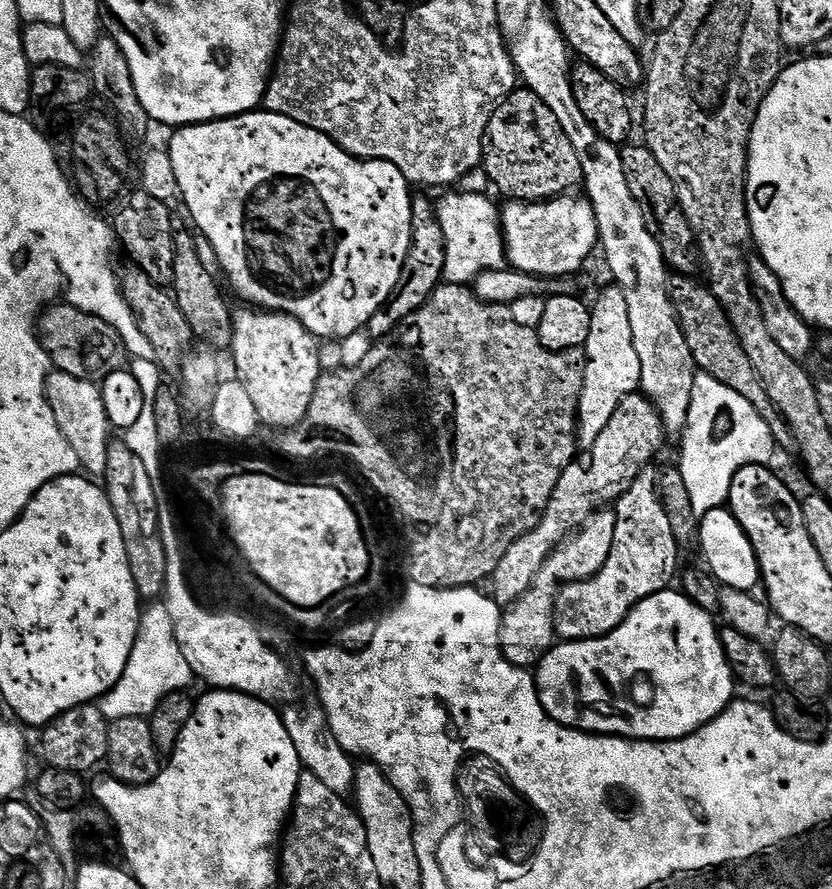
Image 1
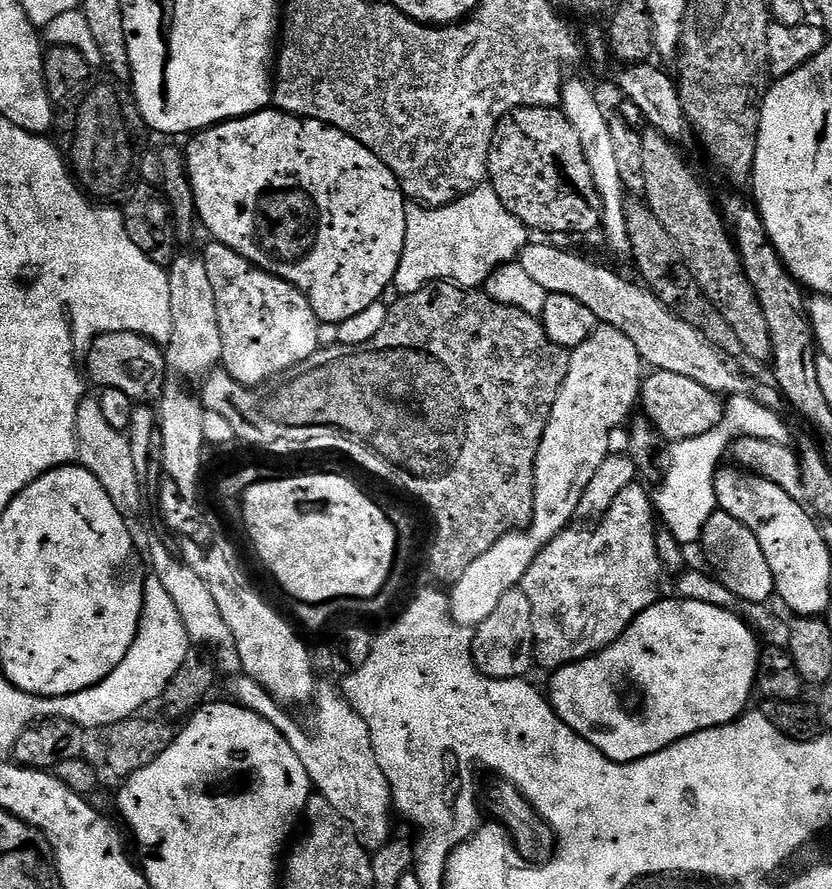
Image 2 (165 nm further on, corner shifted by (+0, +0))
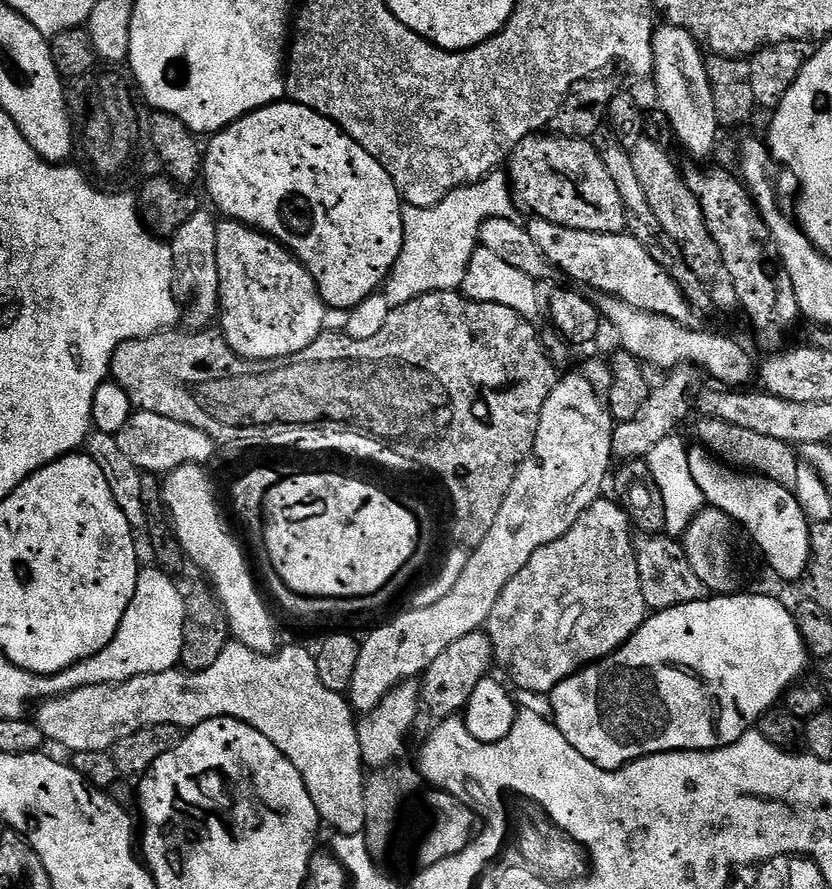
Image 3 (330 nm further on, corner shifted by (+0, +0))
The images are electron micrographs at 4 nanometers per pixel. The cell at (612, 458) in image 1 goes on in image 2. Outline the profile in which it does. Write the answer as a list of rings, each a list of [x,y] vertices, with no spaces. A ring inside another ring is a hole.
[[[673,371],[649,373],[641,384],[639,401],[643,415],[672,444],[701,437],[719,426],[724,417],[725,401],[721,393],[711,392],[700,382],[695,382],[686,375],[674,374]]]

